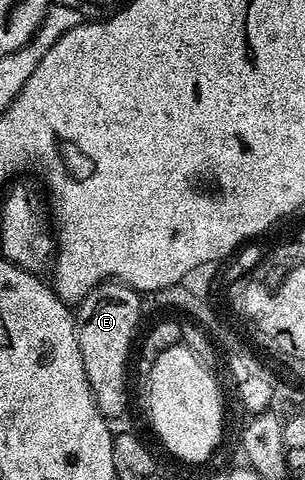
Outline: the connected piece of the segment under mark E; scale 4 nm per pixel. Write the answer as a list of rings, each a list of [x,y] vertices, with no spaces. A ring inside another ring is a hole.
[[[106,282],[91,289],[75,312],[83,370],[87,370],[87,382],[99,410],[106,418],[121,416],[129,408],[129,351],[132,348],[134,351],[138,339],[141,300],[135,289],[125,284]]]

